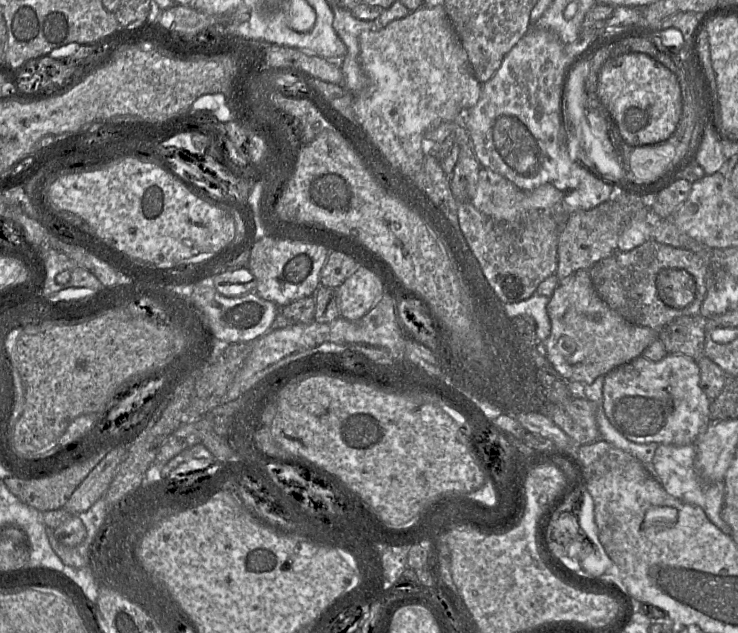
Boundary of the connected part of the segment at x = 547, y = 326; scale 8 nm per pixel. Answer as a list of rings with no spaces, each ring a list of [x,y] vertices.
[[[534,293],[526,300],[504,304],[505,313],[509,318],[527,315],[536,322],[537,336],[542,345],[550,335],[551,329],[551,322],[547,313],[549,299],[550,297]]]

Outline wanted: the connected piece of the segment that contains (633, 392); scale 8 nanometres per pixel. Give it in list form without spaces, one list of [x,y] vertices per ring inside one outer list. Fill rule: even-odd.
[[[667,354],[654,362],[641,355],[605,376],[603,409],[614,428],[632,442],[694,445],[710,423],[711,400],[700,388],[699,382],[700,369],[693,359]]]

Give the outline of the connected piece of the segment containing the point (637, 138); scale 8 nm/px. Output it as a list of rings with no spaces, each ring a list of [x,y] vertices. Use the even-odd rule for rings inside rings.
[[[626,53],[608,59],[600,69],[597,92],[628,145],[657,144],[677,129],[683,110],[679,81],[668,68],[644,53]]]

